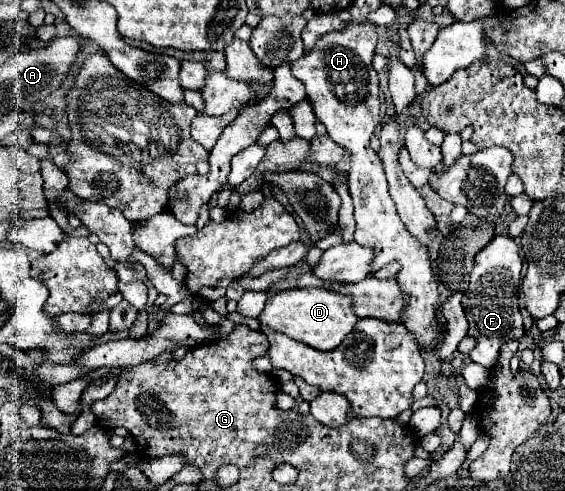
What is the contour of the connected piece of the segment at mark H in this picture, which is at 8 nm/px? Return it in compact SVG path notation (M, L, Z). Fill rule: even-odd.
M347 23L345 29L325 33L307 55L295 59L291 63L291 73L305 85L313 113L325 125L327 135L335 143L345 147L351 155L349 193L355 205L355 241L363 247L373 249L375 253L368 277L393 262L393 259L401 263L401 271L395 279L399 281L401 289L409 293L409 309L405 311L403 325L415 333L421 345L433 345L439 341L443 331L435 319L435 303L439 303L439 291L431 271L429 251L421 249L421 245L417 245L417 241L413 241L413 237L405 233L405 225L397 217L397 209L387 191L383 165L369 145L373 131L383 123L379 103L379 79L377 71L371 65L377 41L379 35L375 23Z

